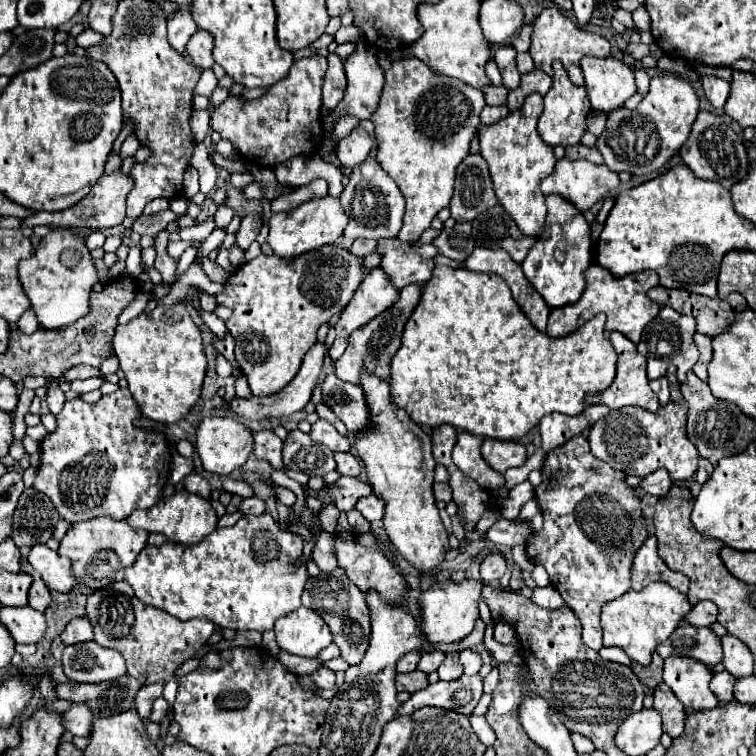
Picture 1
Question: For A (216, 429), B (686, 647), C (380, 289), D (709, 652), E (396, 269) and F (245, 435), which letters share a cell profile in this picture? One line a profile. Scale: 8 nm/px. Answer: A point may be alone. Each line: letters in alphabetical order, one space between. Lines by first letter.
A F
B D
C
E

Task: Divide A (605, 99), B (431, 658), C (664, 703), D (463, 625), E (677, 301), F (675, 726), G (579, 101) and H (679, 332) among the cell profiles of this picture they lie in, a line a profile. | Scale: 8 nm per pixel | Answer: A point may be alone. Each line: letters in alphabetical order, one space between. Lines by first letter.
A
B
C F
D
E
G
H

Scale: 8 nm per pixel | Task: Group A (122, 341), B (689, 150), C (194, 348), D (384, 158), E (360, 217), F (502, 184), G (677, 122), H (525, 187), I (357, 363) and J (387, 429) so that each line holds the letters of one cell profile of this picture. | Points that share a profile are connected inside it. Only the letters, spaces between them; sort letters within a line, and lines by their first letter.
A C
B
D
E
F H
G
I
J

